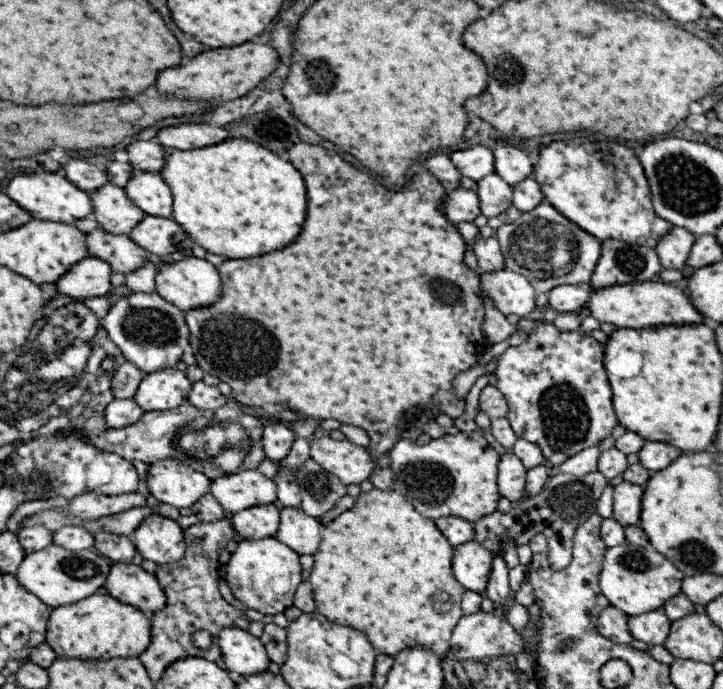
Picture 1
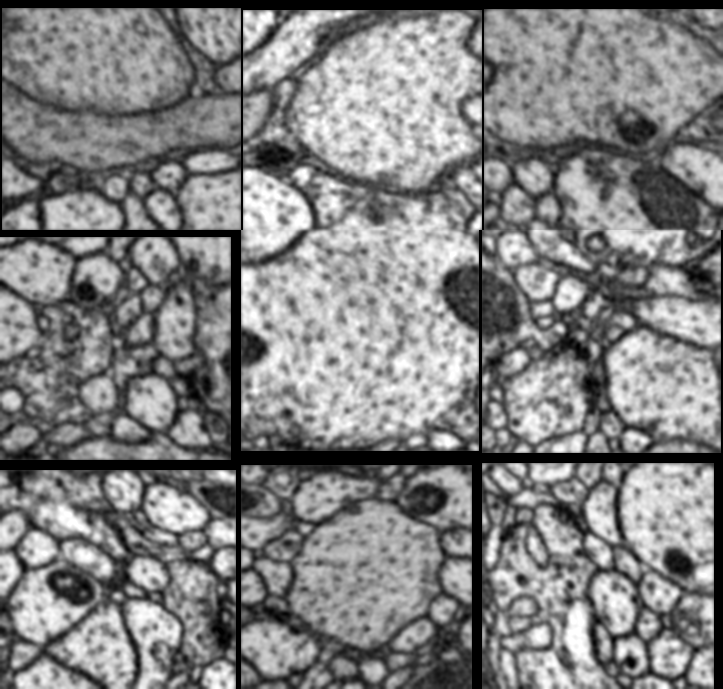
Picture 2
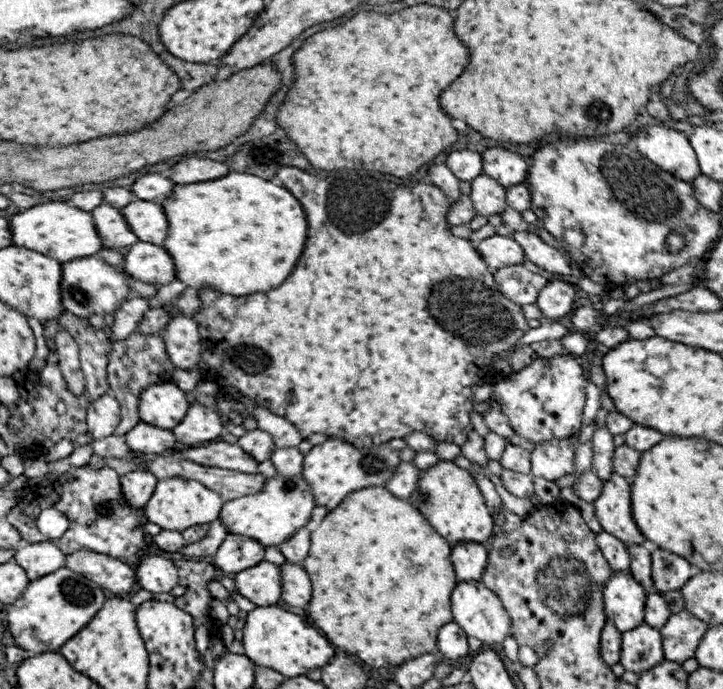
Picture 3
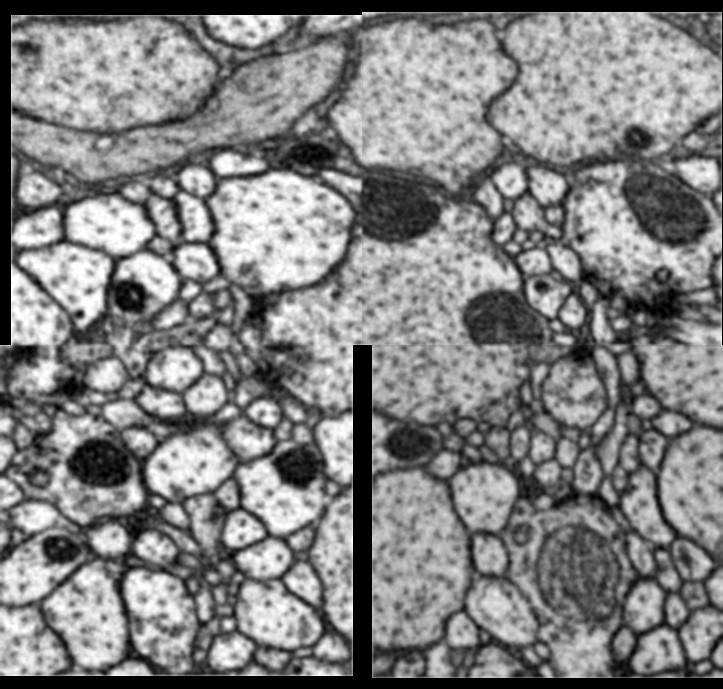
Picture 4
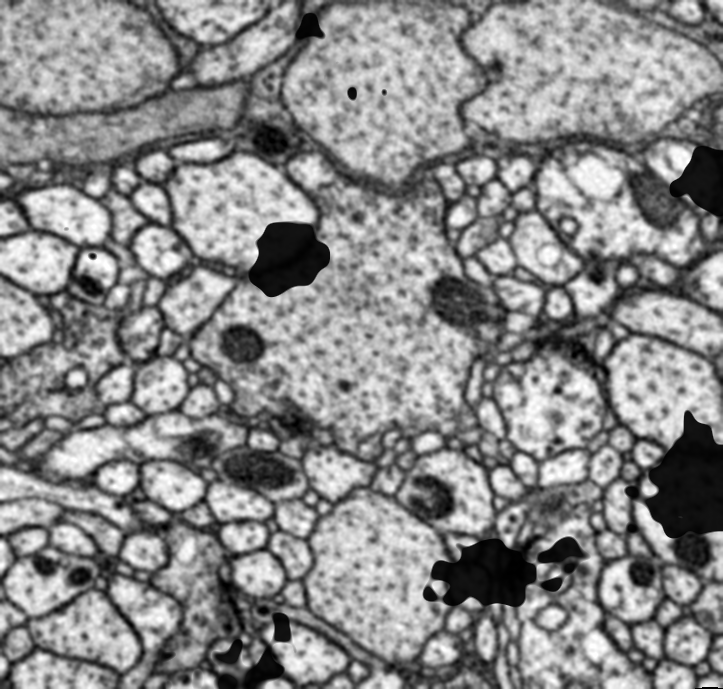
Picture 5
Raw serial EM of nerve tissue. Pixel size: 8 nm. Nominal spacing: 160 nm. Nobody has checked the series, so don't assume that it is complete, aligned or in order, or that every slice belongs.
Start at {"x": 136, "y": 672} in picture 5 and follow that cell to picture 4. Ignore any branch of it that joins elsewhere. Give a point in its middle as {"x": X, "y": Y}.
{"x": 165, "y": 624}

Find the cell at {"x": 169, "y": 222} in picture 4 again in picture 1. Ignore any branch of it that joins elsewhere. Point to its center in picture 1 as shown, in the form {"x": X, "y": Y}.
{"x": 115, "y": 211}

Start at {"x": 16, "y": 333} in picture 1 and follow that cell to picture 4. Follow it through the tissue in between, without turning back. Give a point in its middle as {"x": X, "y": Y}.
{"x": 18, "y": 314}

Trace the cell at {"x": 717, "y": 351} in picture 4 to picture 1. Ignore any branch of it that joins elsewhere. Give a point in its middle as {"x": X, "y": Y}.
{"x": 667, "y": 382}

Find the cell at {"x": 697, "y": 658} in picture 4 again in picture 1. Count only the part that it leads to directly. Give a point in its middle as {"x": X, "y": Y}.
{"x": 695, "y": 638}

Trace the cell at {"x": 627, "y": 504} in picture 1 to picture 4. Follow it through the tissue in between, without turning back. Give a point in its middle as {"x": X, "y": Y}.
{"x": 639, "y": 504}

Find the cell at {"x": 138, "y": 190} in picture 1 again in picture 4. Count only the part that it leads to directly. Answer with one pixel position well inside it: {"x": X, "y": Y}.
{"x": 196, "y": 215}

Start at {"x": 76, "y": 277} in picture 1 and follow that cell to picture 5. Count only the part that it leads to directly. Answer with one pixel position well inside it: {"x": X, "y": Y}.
{"x": 96, "y": 274}

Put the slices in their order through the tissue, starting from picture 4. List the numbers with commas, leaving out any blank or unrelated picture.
4, 3, 2, 5, 1

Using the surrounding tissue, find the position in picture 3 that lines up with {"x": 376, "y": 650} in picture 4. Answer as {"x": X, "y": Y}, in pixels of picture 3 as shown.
{"x": 364, "y": 665}

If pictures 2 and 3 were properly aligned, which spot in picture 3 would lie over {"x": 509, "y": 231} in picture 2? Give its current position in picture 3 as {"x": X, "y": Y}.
{"x": 481, "y": 236}

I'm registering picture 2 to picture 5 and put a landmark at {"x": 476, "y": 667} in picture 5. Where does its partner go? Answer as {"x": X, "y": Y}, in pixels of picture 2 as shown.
{"x": 462, "y": 643}

